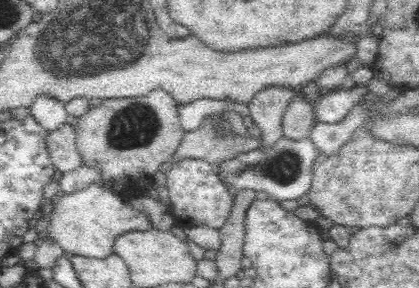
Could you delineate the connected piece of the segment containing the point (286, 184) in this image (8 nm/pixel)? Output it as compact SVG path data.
M282 137L272 148L252 149L239 153L234 159L218 163L216 173L225 185L234 186L238 190L264 191L272 200L278 202L284 199L296 200L310 191L312 167L317 153L310 137L299 141Z

